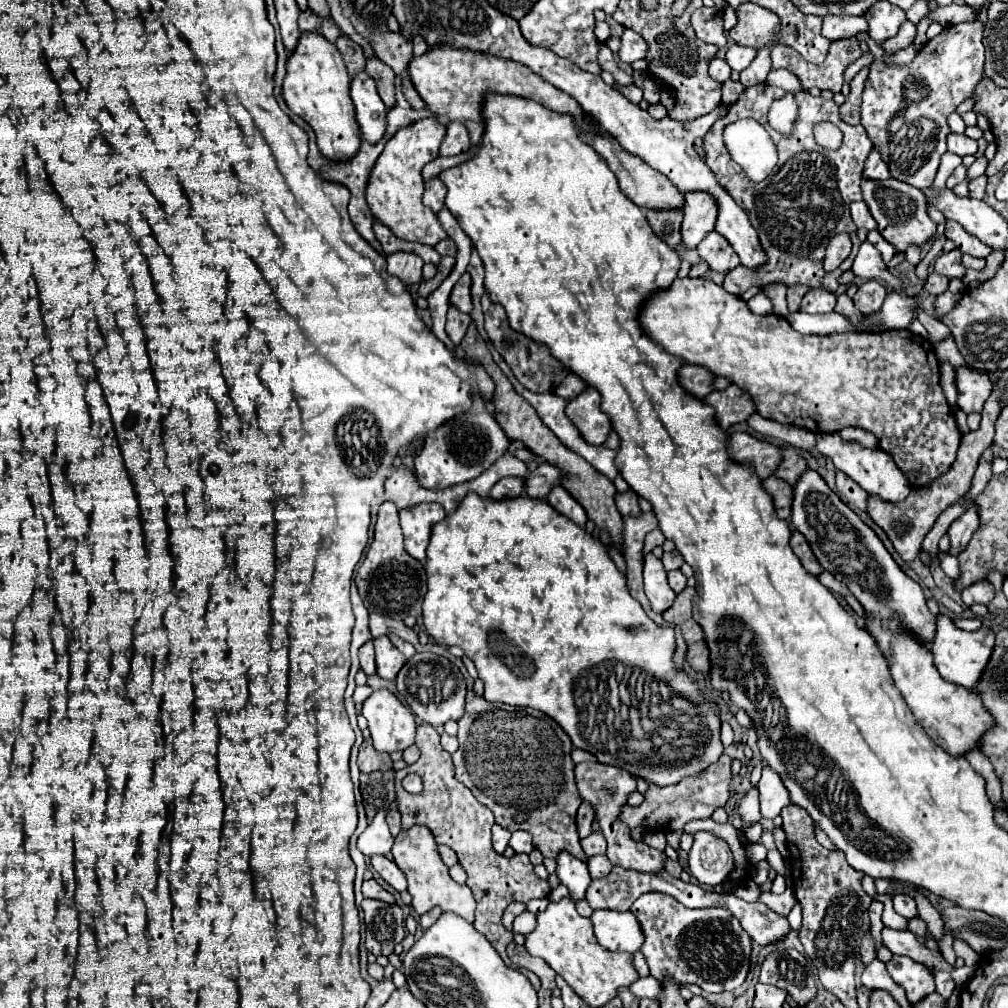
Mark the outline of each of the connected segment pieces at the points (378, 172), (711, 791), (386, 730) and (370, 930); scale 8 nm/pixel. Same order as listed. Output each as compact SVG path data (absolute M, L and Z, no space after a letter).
M429 117L405 129L399 129L399 133L385 145L385 151L377 159L367 185L367 203L375 219L387 225L397 237L417 241L429 247L435 247L439 241L447 239L447 233L437 221L437 215L421 201L423 197L421 169L429 161L437 159L445 133L447 133L445 125L437 117Z
M721 755L721 759L711 765L703 777L691 777L691 779L683 779L677 785L669 785L669 787L657 787L657 785L649 785L647 793L645 793L645 801L641 803L641 807L623 807L621 813L621 821L633 829L633 827L645 827L649 831L657 829L657 831L675 831L675 829L683 829L685 823L693 821L693 819L707 819L713 815L713 811L717 807L723 807L729 799L729 781L731 781L731 759L727 755Z
M387 689L371 693L363 703L373 747L381 753L405 751L415 743L415 715Z
M363 899L361 903L367 925L365 947L373 955L391 955L393 947L405 935L405 917L399 905L377 899Z

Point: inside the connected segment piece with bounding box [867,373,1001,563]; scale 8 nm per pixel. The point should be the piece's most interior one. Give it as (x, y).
(906, 524)

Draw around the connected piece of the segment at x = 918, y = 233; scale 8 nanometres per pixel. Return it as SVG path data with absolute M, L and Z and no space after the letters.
M863 179L861 183L863 189L863 199L877 221L879 233L889 241L899 253L905 253L909 245L921 247L925 241L929 241L935 235L935 221L927 215L927 199L921 189L901 183L897 179L887 179L887 181L869 181Z

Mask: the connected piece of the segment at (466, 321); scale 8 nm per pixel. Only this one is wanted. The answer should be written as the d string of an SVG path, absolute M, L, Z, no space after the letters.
M455 307L449 309L449 313L447 313L447 335L451 337L453 343L457 343L457 345L461 343L461 339L465 337L469 325L471 325L471 317L469 315L457 311Z

